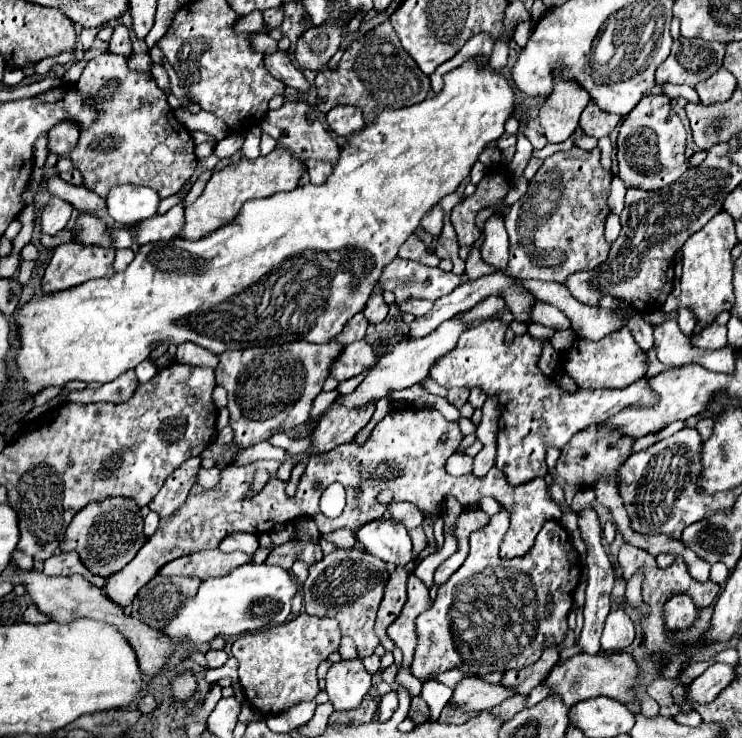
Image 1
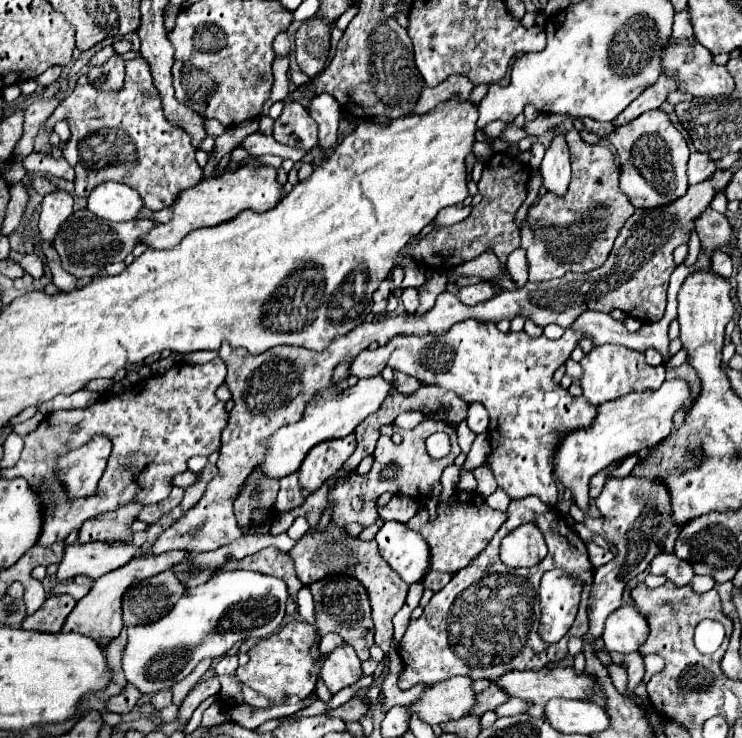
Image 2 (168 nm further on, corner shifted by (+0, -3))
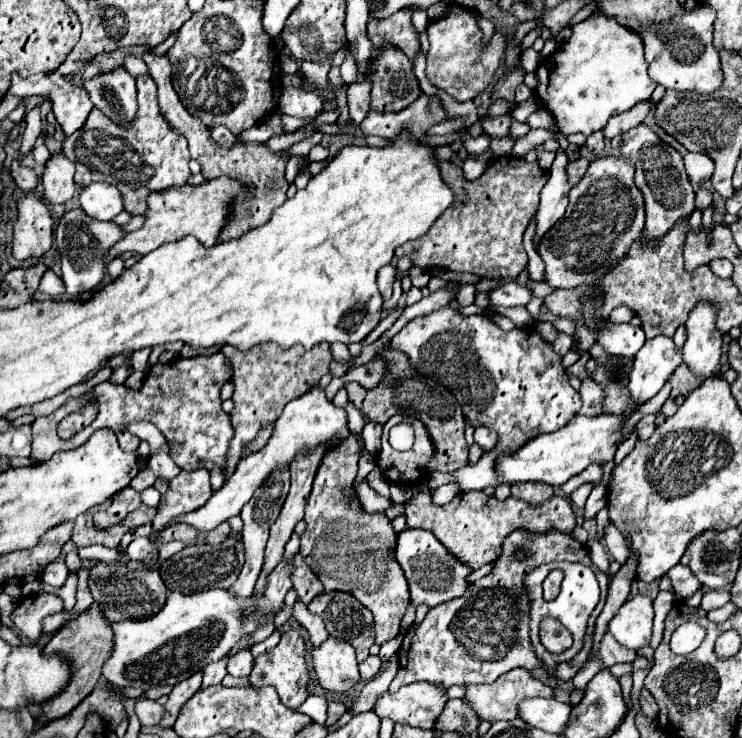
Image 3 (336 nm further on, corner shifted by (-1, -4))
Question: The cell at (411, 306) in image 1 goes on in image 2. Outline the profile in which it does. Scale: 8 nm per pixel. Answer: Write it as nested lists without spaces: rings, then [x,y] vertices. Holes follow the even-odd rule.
[[[403,289],[401,301],[403,301],[407,313],[415,313],[419,307],[419,291],[417,289]]]

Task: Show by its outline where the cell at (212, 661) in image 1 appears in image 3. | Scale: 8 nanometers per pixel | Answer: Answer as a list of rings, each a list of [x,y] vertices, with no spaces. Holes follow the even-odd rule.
[[[240,650],[234,656],[230,656],[228,660],[228,674],[230,676],[248,676],[252,670],[254,658],[250,654],[250,650]]]

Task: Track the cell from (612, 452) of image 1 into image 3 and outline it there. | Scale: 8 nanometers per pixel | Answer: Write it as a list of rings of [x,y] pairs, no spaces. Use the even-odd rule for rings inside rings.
[[[676,564],[668,570],[668,576],[672,580],[672,586],[674,586],[674,596],[676,600],[684,602],[688,600],[698,588],[700,588],[700,582],[696,580],[696,576],[692,576],[692,570],[688,566],[682,566],[682,564]]]

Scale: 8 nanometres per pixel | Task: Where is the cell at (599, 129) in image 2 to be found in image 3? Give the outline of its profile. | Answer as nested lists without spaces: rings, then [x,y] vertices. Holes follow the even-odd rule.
[[[598,130],[598,132],[594,132],[594,134],[590,134],[588,136],[588,140],[586,140],[586,146],[592,150],[592,154],[600,154],[602,152],[602,148],[604,148],[604,132],[602,130]]]

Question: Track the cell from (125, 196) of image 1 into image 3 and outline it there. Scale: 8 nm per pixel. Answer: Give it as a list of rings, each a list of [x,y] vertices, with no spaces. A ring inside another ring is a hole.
[[[96,182],[80,192],[80,208],[94,220],[114,220],[124,210],[124,202],[114,184]]]

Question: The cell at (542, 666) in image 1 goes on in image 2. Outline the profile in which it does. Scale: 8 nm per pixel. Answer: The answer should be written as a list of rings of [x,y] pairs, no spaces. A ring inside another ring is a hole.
[[[489,685],[483,693],[477,695],[475,707],[471,707],[471,715],[481,717],[485,711],[493,711],[495,707],[499,707],[501,703],[505,703],[509,699],[509,695],[505,691],[501,691],[497,685]]]

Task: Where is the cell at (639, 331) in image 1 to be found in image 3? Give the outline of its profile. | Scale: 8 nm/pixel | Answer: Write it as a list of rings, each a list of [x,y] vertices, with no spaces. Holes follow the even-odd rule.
[[[656,336],[652,340],[646,340],[634,356],[634,366],[628,376],[628,388],[632,392],[632,398],[638,404],[650,400],[680,364],[680,348],[674,346],[672,338]]]

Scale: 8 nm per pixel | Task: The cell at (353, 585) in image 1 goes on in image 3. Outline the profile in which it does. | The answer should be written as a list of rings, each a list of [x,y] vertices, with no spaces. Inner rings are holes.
[[[322,592],[308,604],[308,610],[324,620],[330,636],[354,646],[358,662],[368,658],[368,648],[374,644],[374,618],[352,594]]]

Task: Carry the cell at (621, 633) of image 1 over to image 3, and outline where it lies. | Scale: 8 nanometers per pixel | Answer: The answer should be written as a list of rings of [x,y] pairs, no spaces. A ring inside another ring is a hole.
[[[636,594],[626,600],[618,614],[610,620],[610,634],[628,650],[640,650],[650,644],[652,638],[652,600]]]

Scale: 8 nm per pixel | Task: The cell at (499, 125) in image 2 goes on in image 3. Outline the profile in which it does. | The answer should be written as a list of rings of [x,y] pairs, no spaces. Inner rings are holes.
[[[462,130],[462,134],[464,134],[464,148],[466,148],[468,156],[478,158],[490,150],[490,136],[488,134],[480,134],[478,138],[472,138],[466,130]]]

